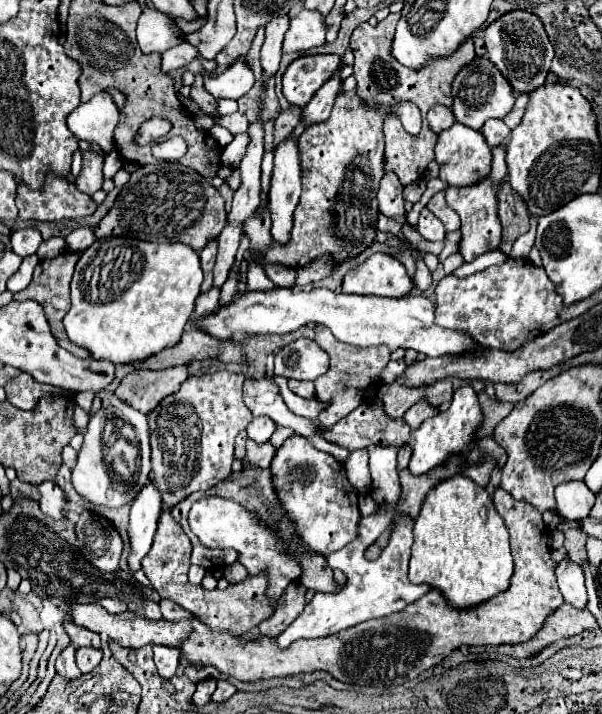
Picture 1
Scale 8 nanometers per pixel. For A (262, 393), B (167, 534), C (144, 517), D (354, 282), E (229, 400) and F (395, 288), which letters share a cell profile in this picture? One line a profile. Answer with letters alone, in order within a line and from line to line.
A
B
C
D F
E

